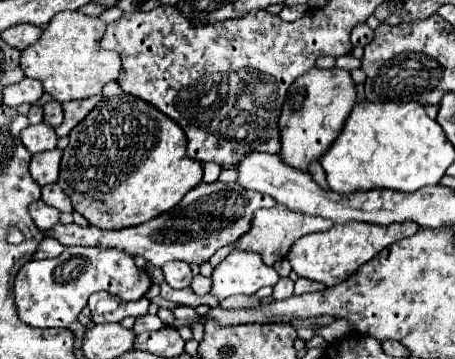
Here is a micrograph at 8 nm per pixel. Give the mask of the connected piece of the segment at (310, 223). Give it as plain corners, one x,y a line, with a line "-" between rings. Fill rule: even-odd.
275,205
271,209
259,209
255,215
253,215
253,221
251,221
251,229
241,235
233,245
227,245
227,247
221,247
211,259
209,263
215,267
223,261
225,255
233,253
233,251
253,251
253,253
259,253
263,257
263,263
265,265
273,265
281,259
287,257
291,245
303,237
303,235
309,235
309,233
319,233
319,231
329,231
333,227
333,223
329,219
323,219
323,217
307,217
303,213
297,213
297,211
291,211
291,209
285,209
283,205

